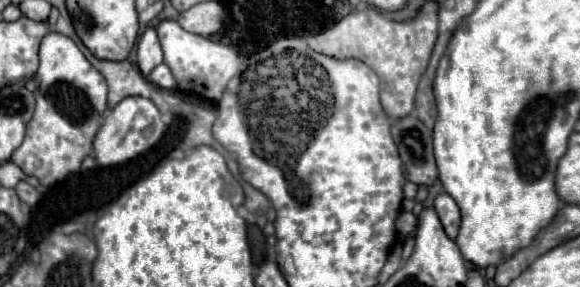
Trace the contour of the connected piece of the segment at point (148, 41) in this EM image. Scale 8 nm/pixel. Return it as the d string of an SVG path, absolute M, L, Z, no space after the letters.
M152 26L146 28L146 32L138 38L136 54L138 54L138 68L144 76L148 76L154 66L162 64L162 48L160 48L156 28Z

